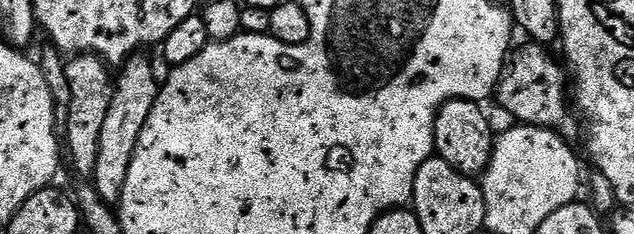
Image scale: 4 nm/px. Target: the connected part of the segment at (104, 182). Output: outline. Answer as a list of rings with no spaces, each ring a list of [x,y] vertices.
[[[144,53],[131,55],[119,68],[120,76],[115,76],[110,113],[106,113],[102,138],[98,141],[98,165],[94,165],[94,173],[90,177],[98,197],[113,205],[119,204],[122,189],[126,189],[126,177],[130,174],[130,161],[134,161],[134,149],[138,149],[138,137],[142,137],[142,129],[146,129],[146,121],[150,121],[154,101],[162,86],[146,56]]]

